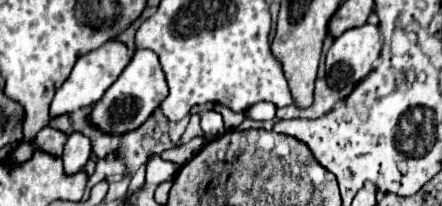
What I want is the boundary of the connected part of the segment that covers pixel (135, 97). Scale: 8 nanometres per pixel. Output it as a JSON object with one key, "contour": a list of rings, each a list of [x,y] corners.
{"contour":[[[141,49],[141,51],[135,51],[131,63],[123,69],[119,79],[95,103],[87,121],[105,133],[123,135],[123,133],[139,129],[151,117],[151,113],[163,103],[167,95],[169,95],[169,87],[165,81],[165,73],[159,65],[157,53],[149,49]]]}

